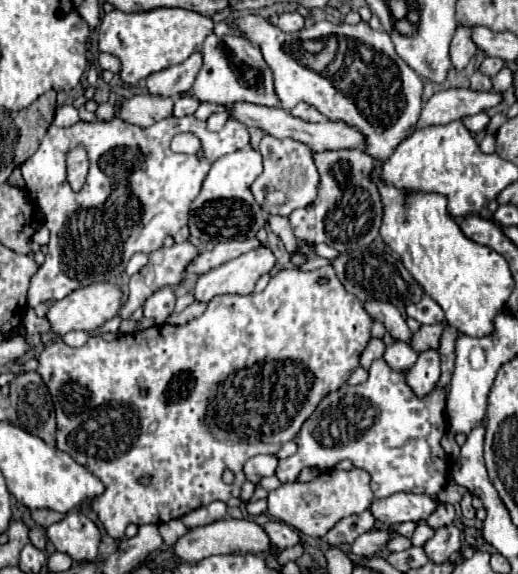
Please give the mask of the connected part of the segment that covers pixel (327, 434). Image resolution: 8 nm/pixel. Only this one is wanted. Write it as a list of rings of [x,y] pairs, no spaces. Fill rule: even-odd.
[[[444,329],[438,349],[442,357],[442,375],[434,391],[422,399],[418,399],[406,385],[406,375],[392,371],[384,359],[376,359],[370,365],[364,383],[354,387],[344,385],[326,395],[296,435],[298,451],[288,459],[278,461],[276,477],[282,483],[294,483],[306,467],[326,473],[348,457],[356,467],[370,471],[372,491],[378,499],[400,491],[424,493],[430,499],[438,499],[440,489],[448,483],[450,471],[450,459],[442,451],[440,439],[446,433],[444,387],[450,383],[454,371],[456,337],[456,329]]]

